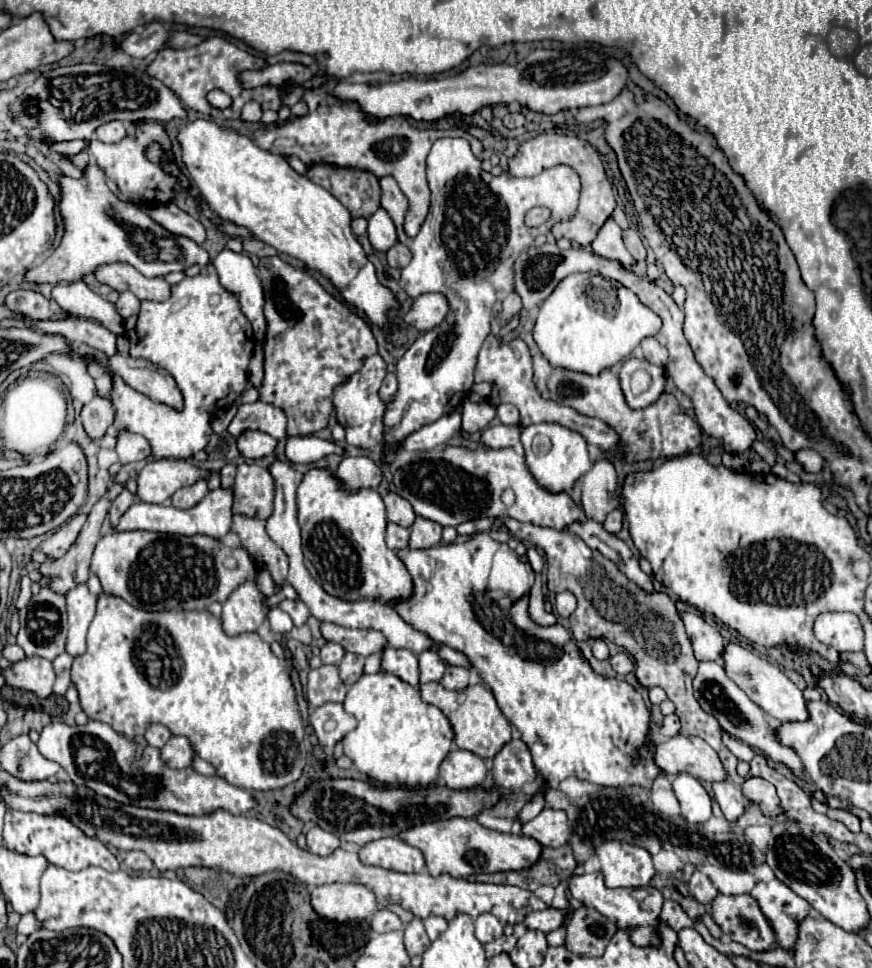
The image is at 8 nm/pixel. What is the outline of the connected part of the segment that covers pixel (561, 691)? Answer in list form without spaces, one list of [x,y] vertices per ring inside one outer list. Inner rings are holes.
[[[479,532],[461,544],[399,552],[399,558],[413,576],[413,596],[407,602],[397,602],[399,616],[435,642],[469,656],[473,668],[489,684],[501,712],[529,746],[535,768],[547,788],[557,788],[559,782],[571,776],[599,786],[651,788],[653,780],[663,774],[663,770],[653,758],[645,760],[639,756],[639,748],[649,740],[651,726],[651,712],[641,694],[623,678],[605,678],[597,674],[561,624],[547,628],[535,624],[527,612],[527,594],[511,600],[497,600],[489,588],[491,560],[497,550],[499,542],[487,532]]]

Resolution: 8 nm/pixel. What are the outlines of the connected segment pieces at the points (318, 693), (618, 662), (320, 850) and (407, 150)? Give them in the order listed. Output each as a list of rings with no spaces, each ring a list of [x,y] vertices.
[[[321,666],[317,670],[309,670],[307,682],[307,702],[311,708],[323,706],[327,702],[343,702],[347,688],[339,678],[337,666]]]
[[[619,652],[619,654],[611,656],[609,662],[611,662],[613,670],[615,670],[617,674],[621,674],[621,676],[629,674],[629,672],[633,670],[633,666],[635,666],[635,664],[633,664],[633,658],[631,658],[629,654],[625,654],[625,652]]]
[[[313,826],[309,832],[307,832],[307,848],[313,852],[313,854],[319,854],[319,856],[327,856],[331,854],[335,848],[339,848],[341,842],[335,834],[319,828],[319,826]]]
[[[333,104],[325,112],[311,112],[303,118],[295,118],[283,126],[261,128],[255,132],[255,142],[259,148],[279,154],[279,156],[299,156],[305,164],[335,164],[343,168],[371,170],[377,178],[393,176],[401,192],[409,200],[409,210],[405,216],[405,232],[415,236],[429,212],[429,186],[425,178],[425,158],[431,150],[431,144],[441,136],[461,136],[469,140],[471,150],[481,158],[483,144],[461,128],[437,130],[437,128],[417,128],[405,116],[391,116],[377,120],[369,114],[363,114],[361,108],[353,104]]]

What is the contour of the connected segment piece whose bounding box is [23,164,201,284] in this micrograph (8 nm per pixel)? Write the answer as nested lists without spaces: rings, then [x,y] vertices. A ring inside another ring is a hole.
[[[89,164],[83,176],[89,182],[89,188],[85,188],[81,180],[69,176],[61,178],[61,214],[65,220],[65,236],[45,262],[23,274],[23,282],[75,282],[91,274],[95,268],[113,262],[131,264],[143,276],[155,278],[187,270],[189,266],[201,262],[201,246],[185,236],[167,232],[137,206],[119,200],[119,196],[105,184],[105,176],[99,166]]]

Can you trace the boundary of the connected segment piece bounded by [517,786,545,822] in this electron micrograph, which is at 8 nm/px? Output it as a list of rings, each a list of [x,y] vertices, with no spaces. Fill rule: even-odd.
[[[541,786],[541,790],[533,796],[533,800],[521,808],[521,812],[517,814],[517,820],[519,820],[519,822],[529,822],[529,820],[533,820],[533,818],[543,810],[543,806],[545,806],[545,802],[543,802],[543,792],[545,792],[545,788]]]

